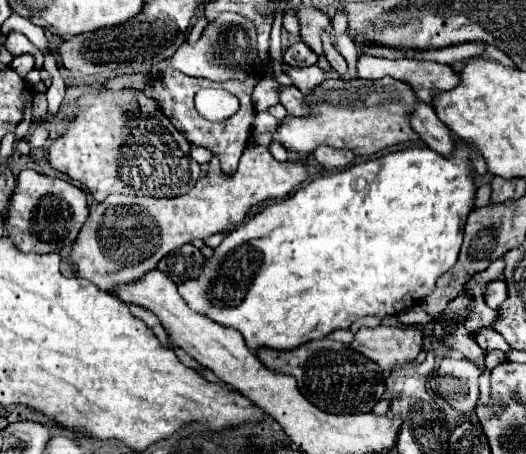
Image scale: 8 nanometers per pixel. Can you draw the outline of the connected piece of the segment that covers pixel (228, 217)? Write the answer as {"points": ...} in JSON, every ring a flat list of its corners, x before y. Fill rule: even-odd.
{"points":[[246,147,234,175,223,175,219,159,213,157,209,173,197,181,187,195,159,199,135,195,109,195,89,213,79,237,69,253,69,267,77,277,85,277,101,291,113,295,113,285,137,281,157,267,157,261,193,239,205,239,215,233,227,233,239,227,247,211,265,199,283,199,309,177,305,163,279,163,269,149],[101,247,107,247,107,255]]}

